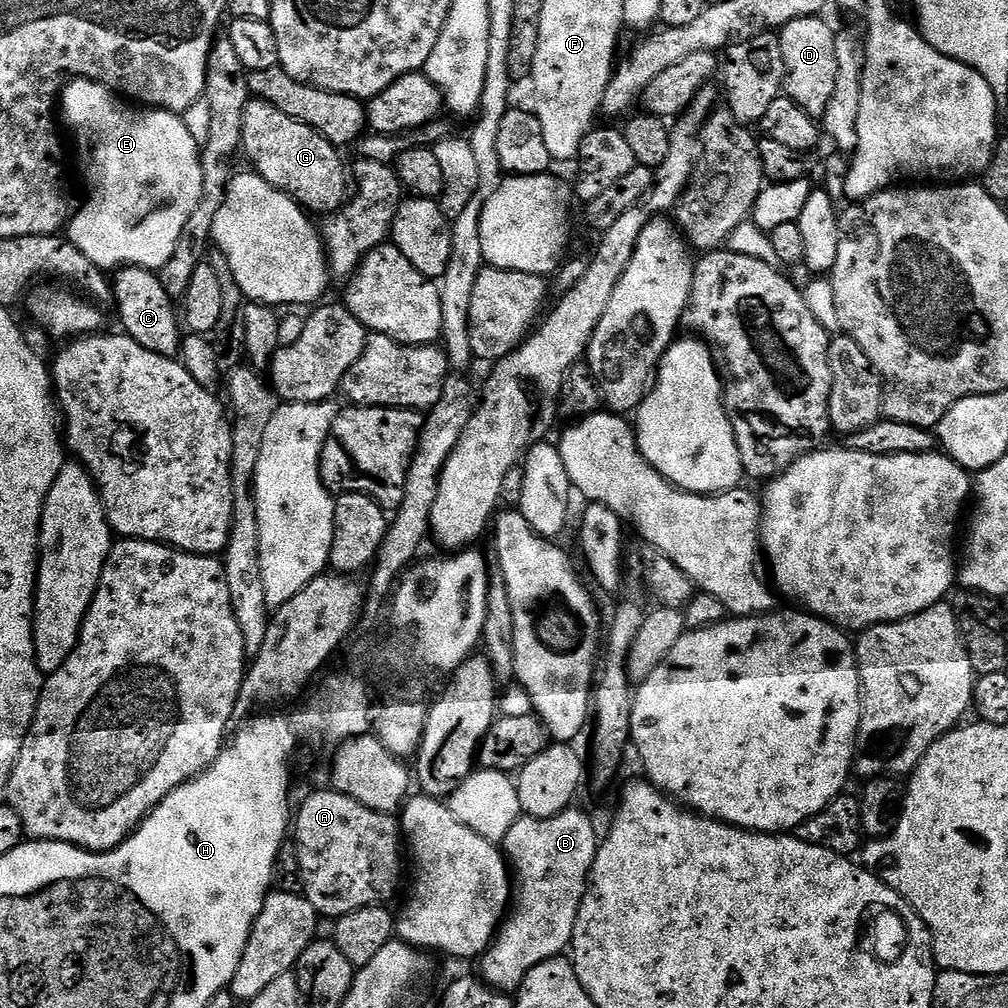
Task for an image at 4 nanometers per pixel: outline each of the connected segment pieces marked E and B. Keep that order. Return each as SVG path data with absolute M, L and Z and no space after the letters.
M69 79L59 93L58 112L64 115L76 139L80 164L88 179L88 201L81 206L77 216L75 213L67 221L68 239L78 246L78 250L82 250L82 254L86 254L86 258L90 258L90 262L105 270L130 264L137 264L140 268L160 269L174 252L186 218L190 218L200 201L200 144L190 138L190 130L186 130L183 119L177 113L133 106L113 89L96 80Z
M573 806L567 808L564 812L560 812L557 816L551 816L543 820L542 818L534 818L533 816L524 814L519 820L514 822L514 826L510 826L510 834L506 834L506 838L502 842L502 851L506 857L506 863L510 869L511 875L514 877L514 903L511 905L510 911L503 924L500 925L499 932L496 933L496 939L488 948L483 956L479 957L480 964L479 975L485 984L490 988L495 988L498 992L505 994L515 994L519 992L522 982L526 978L526 974L530 970L534 970L534 966L538 966L547 960L555 960L563 957L569 951L572 935L574 934L574 922L578 918L578 910L582 906L582 898L584 892L588 888L588 876L592 872L592 863L596 857L598 847L598 835L596 836L596 828L592 825L592 820L584 812L579 812L579 807Z

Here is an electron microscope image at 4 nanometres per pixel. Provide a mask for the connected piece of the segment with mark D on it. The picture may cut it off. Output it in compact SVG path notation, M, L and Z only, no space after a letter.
M819 15L798 18L779 29L780 49L784 63L783 95L789 96L802 110L817 118L823 117L826 106L834 94L834 82L838 78L838 54L836 53L836 32Z

